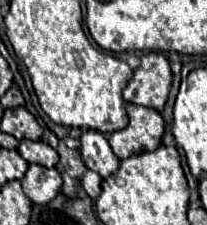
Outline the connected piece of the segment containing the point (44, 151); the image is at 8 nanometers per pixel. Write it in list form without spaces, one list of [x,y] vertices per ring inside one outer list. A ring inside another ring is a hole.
[[[22,139],[18,151],[28,163],[38,163],[42,167],[54,167],[58,163],[58,153],[44,141]]]

